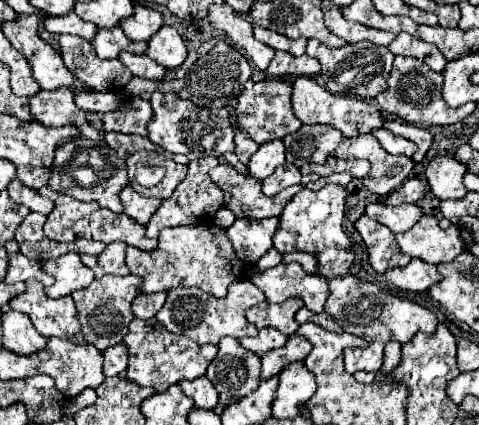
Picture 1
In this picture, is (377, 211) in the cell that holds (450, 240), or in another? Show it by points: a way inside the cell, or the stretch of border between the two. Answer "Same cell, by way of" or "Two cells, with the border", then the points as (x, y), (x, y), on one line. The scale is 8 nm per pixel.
Two cells, with the border (395, 234), (405, 233), (407, 230), (410, 230), (423, 217), (424, 213)

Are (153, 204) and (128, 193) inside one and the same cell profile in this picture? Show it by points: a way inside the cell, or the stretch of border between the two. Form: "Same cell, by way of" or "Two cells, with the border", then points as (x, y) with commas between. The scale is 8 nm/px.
Same cell, by way of (129, 204)

